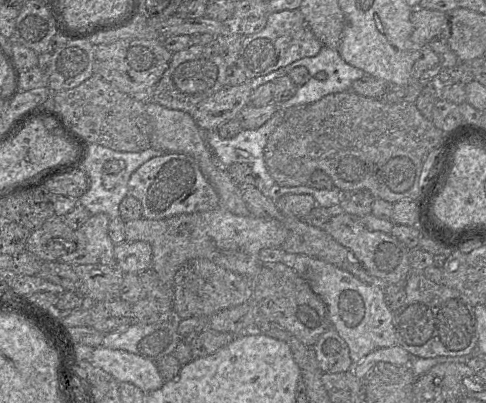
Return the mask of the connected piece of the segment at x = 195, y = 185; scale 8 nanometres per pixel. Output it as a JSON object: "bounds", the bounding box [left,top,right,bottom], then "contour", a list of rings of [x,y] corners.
{"bounds":[128,154,220,220],"contour":[[[165,154],[143,163],[128,181],[128,195],[140,202],[142,217],[151,220],[220,207],[220,199],[214,187],[203,175],[196,161],[184,154]]]}

